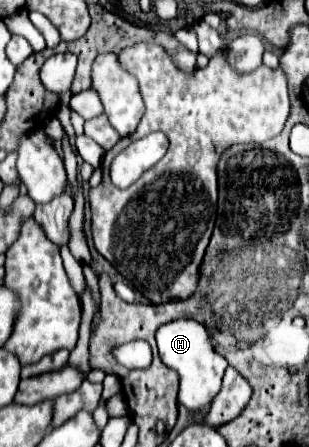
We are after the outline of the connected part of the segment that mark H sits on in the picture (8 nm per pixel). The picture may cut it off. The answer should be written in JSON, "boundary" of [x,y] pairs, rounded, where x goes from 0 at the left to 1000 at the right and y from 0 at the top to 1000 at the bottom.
{"boundary":[[[583,711],[515,732],[502,756],[521,805],[547,823],[573,823],[579,832],[579,846],[586,846],[579,904],[592,904],[618,922],[644,922],[683,908],[683,899],[696,895],[696,881],[709,881],[709,864],[722,855],[735,805],[689,783],[663,729],[625,714]]]}

